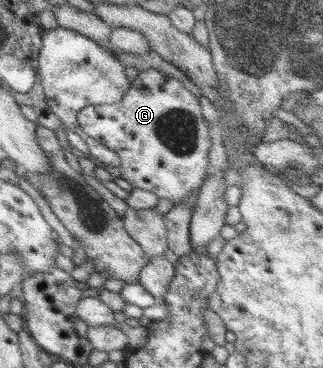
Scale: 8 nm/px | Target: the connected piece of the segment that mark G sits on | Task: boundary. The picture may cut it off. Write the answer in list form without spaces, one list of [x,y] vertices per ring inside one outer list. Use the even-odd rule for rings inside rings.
[[[155,69],[138,71],[130,80],[129,88],[113,104],[87,105],[76,116],[77,126],[89,138],[101,142],[111,149],[120,160],[119,176],[132,188],[153,192],[157,198],[169,200],[171,204],[184,202],[196,194],[201,183],[211,170],[207,151],[209,150],[209,128],[201,116],[199,99],[183,87],[183,83],[166,77]]]

